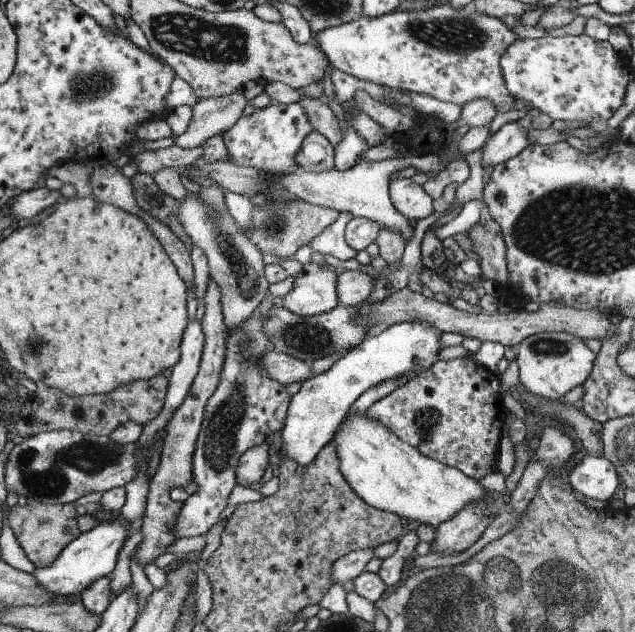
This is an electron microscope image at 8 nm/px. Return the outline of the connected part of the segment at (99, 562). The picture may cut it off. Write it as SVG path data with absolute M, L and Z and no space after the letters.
M118 513L112 520L104 520L94 528L80 533L68 546L62 548L52 564L46 568L35 568L31 575L36 584L56 594L56 597L70 598L82 594L92 582L111 574L118 558L118 550L122 550L122 542L126 542L126 528L126 518Z

